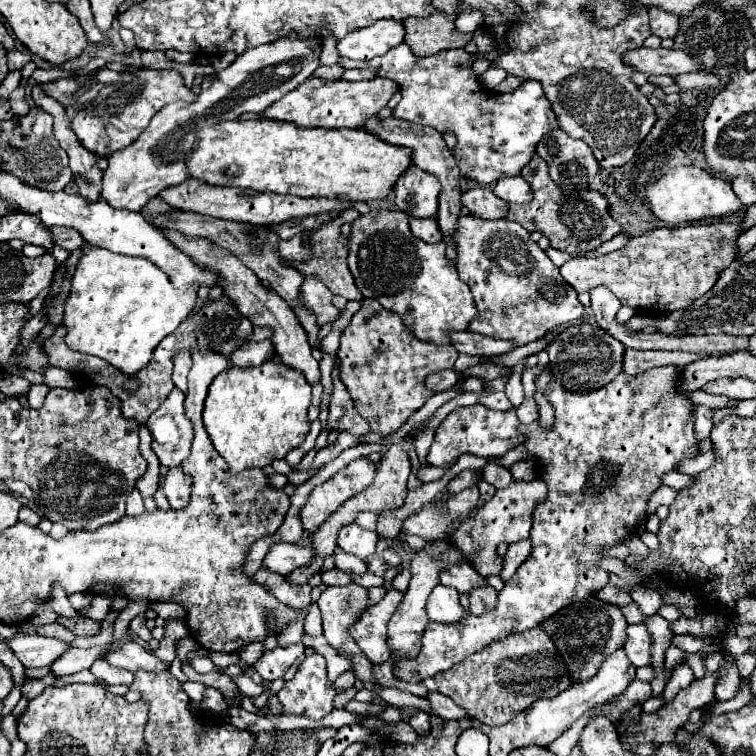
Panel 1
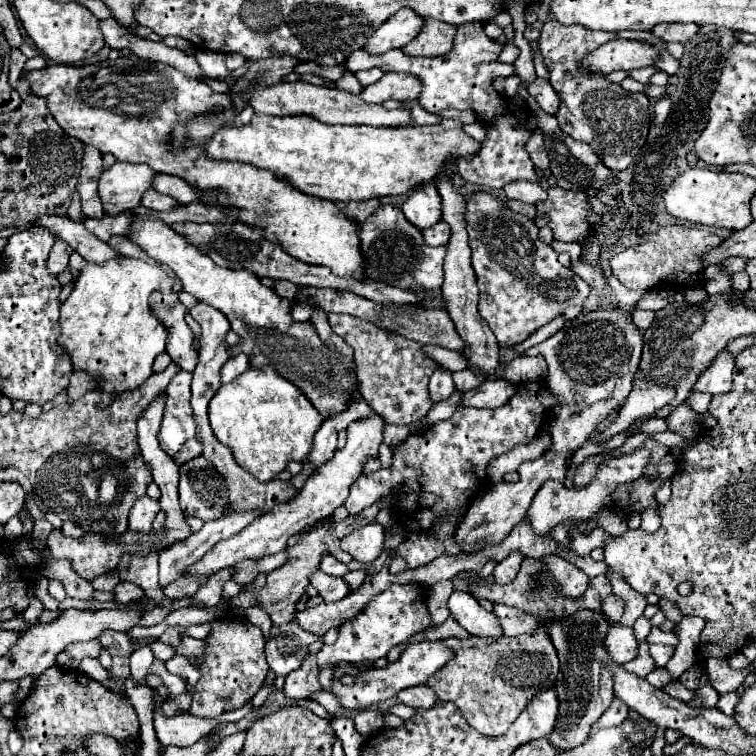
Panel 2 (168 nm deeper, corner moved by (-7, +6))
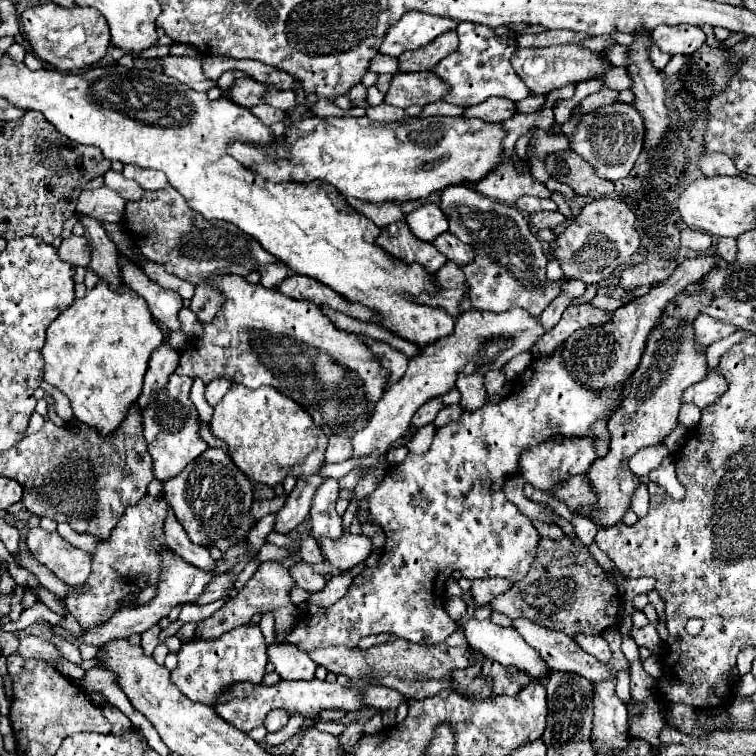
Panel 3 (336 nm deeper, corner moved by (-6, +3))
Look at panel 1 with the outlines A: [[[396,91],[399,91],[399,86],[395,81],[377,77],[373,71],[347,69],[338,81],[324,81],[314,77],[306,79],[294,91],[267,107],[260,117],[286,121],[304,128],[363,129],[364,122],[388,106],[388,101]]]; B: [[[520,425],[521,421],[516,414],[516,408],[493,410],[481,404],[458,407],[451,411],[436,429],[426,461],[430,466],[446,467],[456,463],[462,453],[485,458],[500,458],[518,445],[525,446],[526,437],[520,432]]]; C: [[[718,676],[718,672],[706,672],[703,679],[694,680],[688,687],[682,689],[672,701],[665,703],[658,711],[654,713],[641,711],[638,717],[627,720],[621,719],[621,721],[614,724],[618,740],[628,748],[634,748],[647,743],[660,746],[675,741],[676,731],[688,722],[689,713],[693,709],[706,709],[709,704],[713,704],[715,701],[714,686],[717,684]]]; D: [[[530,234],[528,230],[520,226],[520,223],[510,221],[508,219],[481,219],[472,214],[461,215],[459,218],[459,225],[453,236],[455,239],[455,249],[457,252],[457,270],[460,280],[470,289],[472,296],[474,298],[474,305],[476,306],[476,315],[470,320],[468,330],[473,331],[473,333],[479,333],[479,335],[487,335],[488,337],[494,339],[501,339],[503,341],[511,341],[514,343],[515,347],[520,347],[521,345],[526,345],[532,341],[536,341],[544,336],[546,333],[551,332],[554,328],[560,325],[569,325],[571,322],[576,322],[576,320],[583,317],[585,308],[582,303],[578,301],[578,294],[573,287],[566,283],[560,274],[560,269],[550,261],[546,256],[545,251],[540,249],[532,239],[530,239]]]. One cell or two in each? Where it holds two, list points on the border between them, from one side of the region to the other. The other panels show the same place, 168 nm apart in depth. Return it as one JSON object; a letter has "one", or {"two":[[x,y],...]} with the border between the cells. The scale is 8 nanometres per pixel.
{"A":{"two":[[376,77],[374,76],[369,80],[355,81],[340,78]]},"B":"one","C":"one","D":"one"}

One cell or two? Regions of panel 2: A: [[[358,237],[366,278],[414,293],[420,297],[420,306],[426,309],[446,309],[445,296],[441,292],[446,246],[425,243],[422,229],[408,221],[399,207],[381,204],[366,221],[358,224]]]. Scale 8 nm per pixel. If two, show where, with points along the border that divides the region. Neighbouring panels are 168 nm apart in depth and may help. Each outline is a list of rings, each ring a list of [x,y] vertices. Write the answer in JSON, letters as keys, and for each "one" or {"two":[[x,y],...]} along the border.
{"A":"one"}

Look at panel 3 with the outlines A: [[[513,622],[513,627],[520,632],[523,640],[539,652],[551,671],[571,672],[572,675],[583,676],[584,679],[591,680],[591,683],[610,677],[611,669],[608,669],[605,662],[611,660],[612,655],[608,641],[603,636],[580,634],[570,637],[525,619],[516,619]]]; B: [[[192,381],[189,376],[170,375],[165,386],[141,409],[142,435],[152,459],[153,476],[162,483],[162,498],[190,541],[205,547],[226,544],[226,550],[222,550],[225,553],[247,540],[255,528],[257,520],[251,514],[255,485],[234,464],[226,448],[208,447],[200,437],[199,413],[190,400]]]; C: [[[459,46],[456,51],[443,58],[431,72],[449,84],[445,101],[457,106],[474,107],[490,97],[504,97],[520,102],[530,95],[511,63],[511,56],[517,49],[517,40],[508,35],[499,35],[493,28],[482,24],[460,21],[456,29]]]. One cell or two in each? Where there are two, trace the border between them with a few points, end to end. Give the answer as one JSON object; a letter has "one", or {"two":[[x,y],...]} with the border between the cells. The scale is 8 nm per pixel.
{"A":{"two":[[571,637],[582,649],[604,662]]},"B":{"two":[[208,447],[176,475],[168,477],[161,482]]},"C":"one"}

